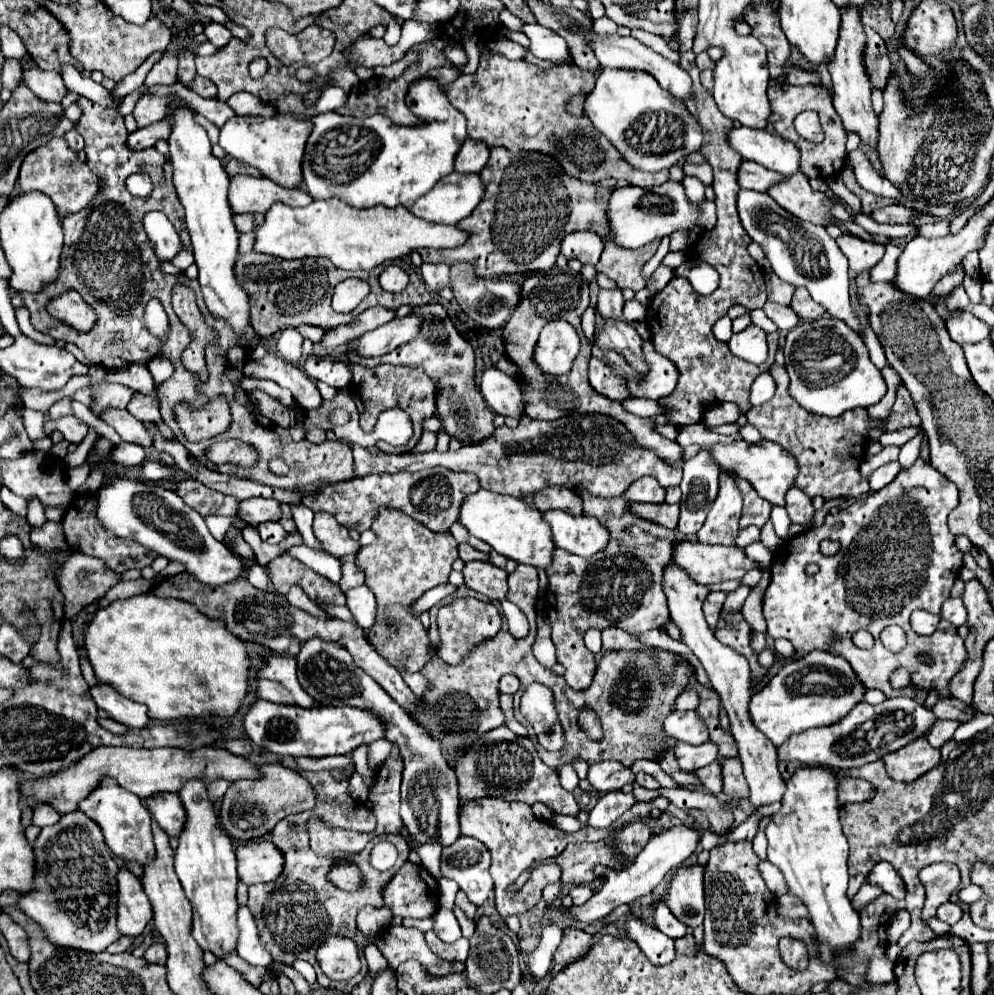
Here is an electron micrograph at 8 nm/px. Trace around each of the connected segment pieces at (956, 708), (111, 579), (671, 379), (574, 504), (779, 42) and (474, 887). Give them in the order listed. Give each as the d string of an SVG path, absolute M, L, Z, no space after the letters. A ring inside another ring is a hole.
M939 698L937 704L931 708L931 712L937 718L949 718L949 720L959 720L959 722L965 722L973 716L973 708L965 708L965 704L961 704L955 698Z
M75 552L59 574L59 586L65 590L65 616L73 618L89 602L103 598L105 592L117 582L119 574L111 572L105 562ZM83 570L85 576L81 576Z
M651 340L643 342L643 354L645 362L649 362L649 374L645 374L645 378L633 378L633 374L629 374L629 362L625 362L625 358L605 362L613 366L615 374L621 374L627 380L629 394L635 398L659 400L671 394L679 378L677 366L673 366L673 362L669 362L663 354L657 354L657 350L653 350Z
M547 488L539 494L533 496L533 502L539 510L551 510L551 508L559 508L565 510L573 516L581 514L581 496L569 488Z
M757 4L745 12L745 22L753 28L753 36L759 38L767 48L771 78L785 74L785 62L789 60L789 42L779 26L779 18L767 4Z
M459 836L459 840L443 848L441 854L443 876L455 880L475 906L481 906L493 890L489 866L489 850L477 838Z

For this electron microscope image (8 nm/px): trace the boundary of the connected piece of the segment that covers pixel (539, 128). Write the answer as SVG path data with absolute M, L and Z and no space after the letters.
M493 54L497 58L491 58L487 62L487 58L481 58L479 68L475 74L471 76L461 76L461 86L459 86L459 78L453 80L451 84L445 86L445 94L449 98L449 102L465 114L467 118L467 134L473 140L481 140L487 146L505 146L511 152L517 150L537 150L537 152L545 152L551 154L553 158L557 158L563 166L563 170L579 180L585 182L597 182L597 180L605 180L605 178L615 178L615 180L627 180L633 186L641 186L641 188L649 188L649 186L657 186L667 182L669 178L669 170L661 170L661 172L641 172L635 170L631 166L625 164L625 160L621 160L621 154L609 144L609 140L605 140L589 122L587 116L581 118L573 118L565 112L565 102L569 100L569 96L573 94L589 94L595 86L595 76L591 76L589 72L583 72L579 66L569 64L569 66L551 66L551 68L539 68L535 64L529 64L525 60L509 60L501 54Z

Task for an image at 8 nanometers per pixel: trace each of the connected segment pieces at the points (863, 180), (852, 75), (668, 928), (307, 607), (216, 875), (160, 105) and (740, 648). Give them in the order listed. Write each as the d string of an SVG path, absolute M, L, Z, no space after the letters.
M859 148L853 150L848 155L851 164L855 166L855 178L857 182L869 190L869 192L875 192L875 194L881 194L881 196L889 196L889 198L899 198L899 190L885 178L881 178L875 168L871 166L869 158L859 150Z
M857 6L841 8L841 30L837 40L835 56L827 62L831 80L833 80L833 106L843 120L843 128L847 132L855 132L869 146L877 146L877 116L871 108L871 86L869 78L865 78L865 62L861 62L861 54L865 54L865 32L861 26L861 16Z
M661 900L661 902L657 904L657 908L655 908L655 926L657 926L663 934L667 934L669 938L681 938L681 936L685 936L685 932L687 932L687 926L671 914L671 910L665 906L663 900Z
M295 586L295 588L291 588L291 590L289 590L287 600L289 600L293 606L297 606L297 608L305 610L307 614L317 614L319 618L331 618L331 616L329 616L329 614L325 614L317 604L313 604L313 602L307 598L307 594L305 594L299 586Z
M193 778L181 786L177 792L187 820L177 836L179 846L175 848L175 872L181 880L181 886L193 906L193 938L203 950L211 950L217 958L223 958L225 952L233 950L237 946L237 860L233 852L233 842L221 830L219 816L215 810L215 802L209 802L207 794L207 782L203 778Z
M141 96L139 102L135 104L133 118L137 120L137 126L149 126L157 120L163 120L169 114L169 104L173 102L173 96L169 98L151 98L151 96Z
M731 614L731 616L727 616L727 628L717 630L717 632L715 632L715 638L717 638L721 644L737 650L739 654L743 654L743 656L749 660L753 682L759 682L759 680L765 676L765 670L757 664L757 654L749 648L751 630L749 630L749 626L747 626L747 622L743 620L741 614Z

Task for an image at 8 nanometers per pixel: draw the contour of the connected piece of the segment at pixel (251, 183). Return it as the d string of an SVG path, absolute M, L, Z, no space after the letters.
M237 174L229 180L229 204L233 212L265 214L273 202L283 202L289 206L307 206L313 202L313 198L305 190L283 188L263 176L255 178L255 176Z

